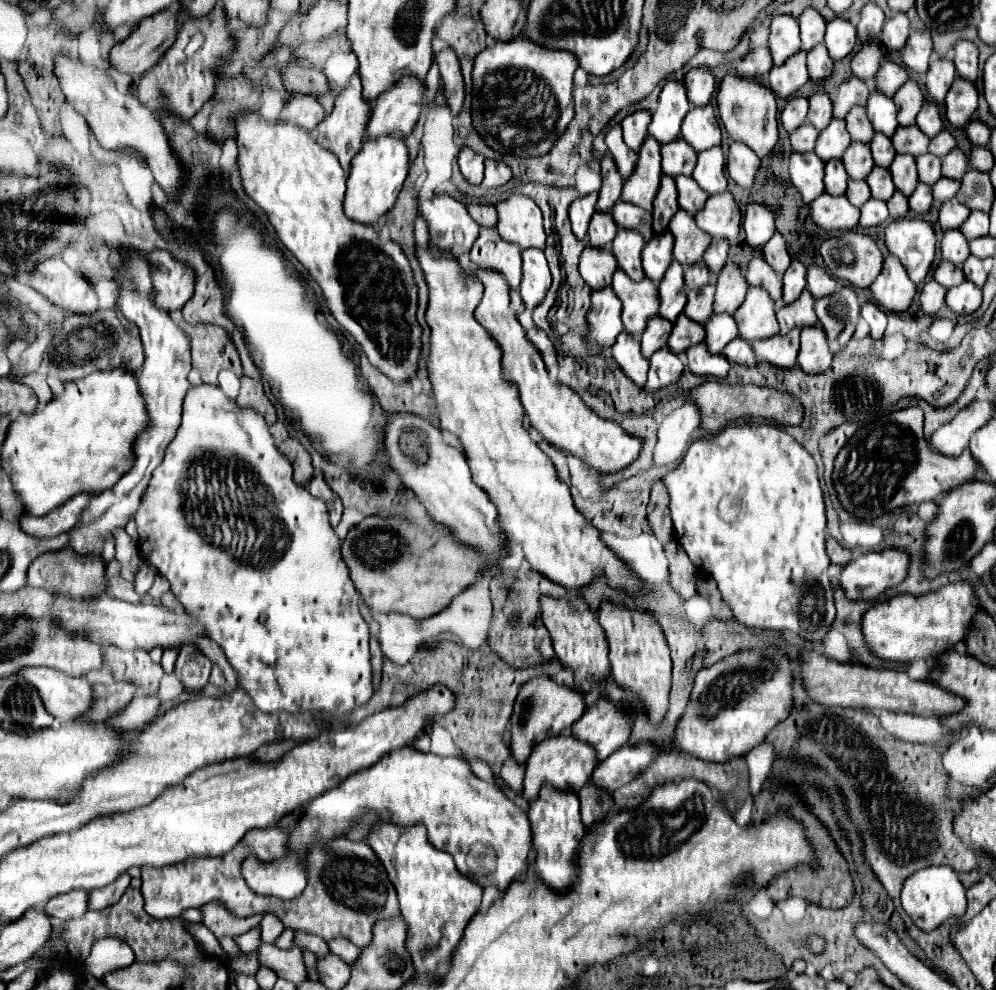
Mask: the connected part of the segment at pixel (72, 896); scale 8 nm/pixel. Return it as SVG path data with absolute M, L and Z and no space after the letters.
M75 890L75 892L67 892L63 896L55 896L55 898L51 898L51 902L45 904L43 910L47 912L47 916L59 918L59 920L79 918L87 912L87 892Z

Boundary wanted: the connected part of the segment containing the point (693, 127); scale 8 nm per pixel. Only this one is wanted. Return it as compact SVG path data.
M711 104L691 108L683 120L681 138L691 144L695 152L703 152L707 148L719 146L721 142L721 128L717 122L715 108Z

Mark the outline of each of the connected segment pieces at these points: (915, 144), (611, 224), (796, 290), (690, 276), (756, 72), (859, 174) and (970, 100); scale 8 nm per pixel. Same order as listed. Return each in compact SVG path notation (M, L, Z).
M917 126L897 128L895 134L891 136L891 142L893 142L897 154L911 154L911 156L925 154L927 146L929 146L929 138L923 132L919 132Z
M593 214L591 222L589 222L589 246L591 248L605 248L617 234L617 226L615 220L609 214Z
M793 260L787 272L783 274L783 302L785 304L791 304L793 300L797 300L797 296L807 284L805 274L807 274L807 268L799 260Z
M693 264L691 268L685 270L685 286L687 286L687 290L703 288L707 282L709 282L709 270L705 268L705 264Z
M755 48L737 64L737 74L743 78L761 78L769 74L771 68L773 62L771 62L769 48Z
M851 142L841 160L845 164L849 178L853 180L865 180L873 168L869 144L863 144L863 142Z
M957 76L945 98L945 118L953 128L965 128L975 110L977 110L975 84Z

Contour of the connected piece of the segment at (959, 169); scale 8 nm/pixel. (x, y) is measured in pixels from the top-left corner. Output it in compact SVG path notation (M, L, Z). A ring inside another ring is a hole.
M953 148L941 162L941 174L951 180L961 180L963 174L967 172L967 166L969 166L967 156L959 148Z

